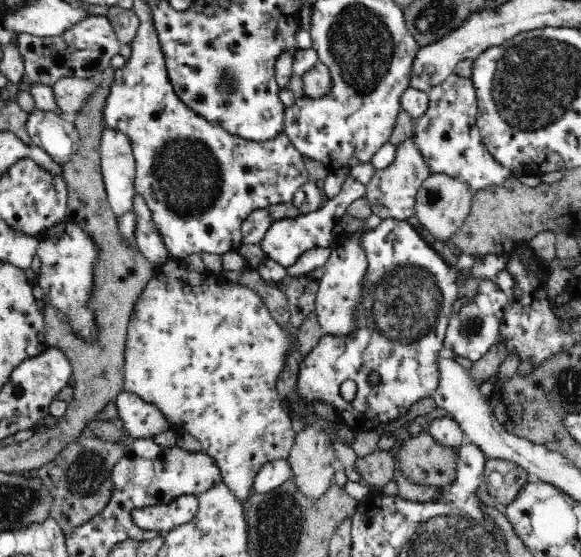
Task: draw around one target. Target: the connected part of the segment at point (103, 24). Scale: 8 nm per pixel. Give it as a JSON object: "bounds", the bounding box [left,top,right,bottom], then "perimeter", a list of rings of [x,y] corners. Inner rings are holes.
{"bounds":[19,16,122,87],"perimeter":[[[88,16],[62,35],[19,34],[19,49],[24,56],[26,76],[38,85],[52,87],[64,77],[96,77],[111,68],[110,60],[120,54],[122,43],[108,16]]]}

